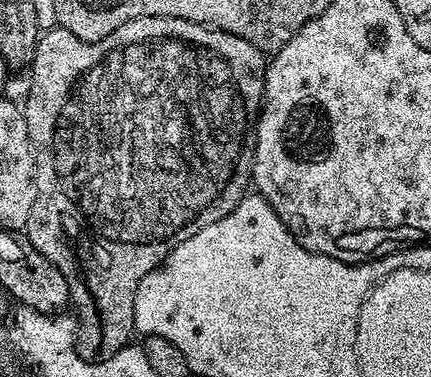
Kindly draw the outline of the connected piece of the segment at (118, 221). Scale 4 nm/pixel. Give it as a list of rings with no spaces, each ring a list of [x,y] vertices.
[[[140,17],[128,21],[124,25],[120,25],[120,29],[116,29],[108,37],[104,37],[95,43],[88,41],[80,41],[80,37],[76,37],[72,33],[68,33],[68,29],[57,25],[43,30],[38,37],[38,44],[34,47],[34,61],[32,70],[34,76],[30,79],[30,88],[26,91],[26,103],[24,102],[24,114],[26,116],[26,124],[28,125],[28,137],[30,138],[30,146],[34,149],[34,184],[36,184],[36,201],[32,205],[32,217],[28,217],[24,228],[25,238],[31,247],[35,247],[41,255],[52,265],[56,265],[56,269],[60,269],[60,273],[64,273],[64,277],[68,281],[68,289],[70,290],[70,298],[73,306],[78,307],[95,307],[98,310],[98,327],[102,330],[102,344],[99,345],[99,356],[102,359],[111,359],[120,348],[127,346],[131,342],[130,334],[135,334],[134,326],[134,306],[136,305],[136,289],[140,285],[140,281],[150,271],[156,267],[161,267],[166,262],[167,255],[174,250],[174,244],[186,235],[195,235],[200,233],[200,229],[204,229],[209,223],[215,223],[223,219],[228,213],[232,213],[232,209],[236,209],[236,205],[240,205],[242,199],[247,198],[248,189],[252,183],[252,172],[254,169],[254,140],[252,138],[259,114],[262,110],[264,102],[264,92],[266,89],[266,69],[268,59],[263,52],[258,51],[248,41],[244,41],[235,35],[229,35],[223,31],[215,31],[212,27],[202,27],[198,23],[192,21],[184,21],[183,19],[169,19],[168,17]]]

